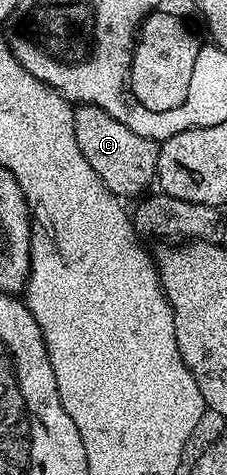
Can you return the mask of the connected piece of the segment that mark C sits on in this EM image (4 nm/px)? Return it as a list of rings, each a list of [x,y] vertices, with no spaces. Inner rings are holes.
[[[81,104],[75,109],[73,130],[76,132],[80,152],[114,196],[126,200],[128,196],[143,195],[149,184],[155,181],[157,141],[136,134],[94,104]]]

